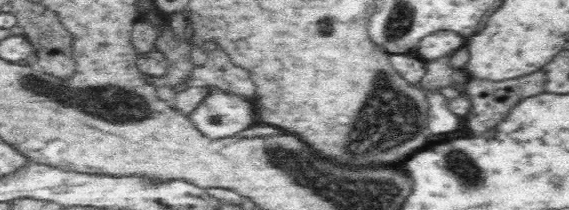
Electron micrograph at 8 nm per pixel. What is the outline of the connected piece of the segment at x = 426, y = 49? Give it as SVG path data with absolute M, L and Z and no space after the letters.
M441 30L424 36L418 44L418 55L422 60L434 61L441 56L447 56L463 46L463 36L458 31Z

